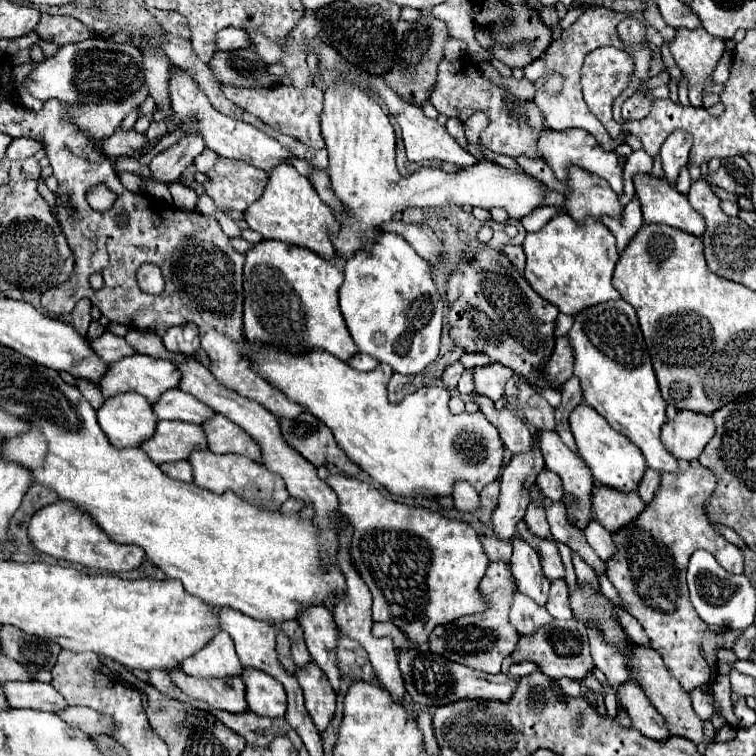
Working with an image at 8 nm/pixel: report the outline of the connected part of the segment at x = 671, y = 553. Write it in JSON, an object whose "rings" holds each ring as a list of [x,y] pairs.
{"rings":[[[679,460],[679,470],[677,472],[659,472],[661,474],[661,484],[649,504],[641,510],[641,514],[627,526],[619,528],[613,532],[613,542],[615,542],[615,554],[613,558],[607,560],[607,578],[619,592],[619,598],[623,602],[623,608],[637,618],[637,622],[643,626],[645,634],[649,636],[649,646],[657,650],[667,666],[667,670],[681,682],[685,690],[693,690],[701,686],[703,682],[709,682],[715,678],[715,668],[717,668],[717,658],[715,652],[717,648],[731,648],[733,640],[739,636],[739,632],[729,630],[729,628],[717,628],[701,622],[697,616],[693,604],[689,602],[689,592],[685,584],[685,572],[687,572],[687,562],[689,556],[703,548],[711,552],[717,562],[729,572],[729,574],[743,574],[743,556],[737,546],[729,544],[719,532],[713,530],[713,526],[707,520],[705,514],[705,504],[711,498],[711,494],[717,488],[717,480],[713,472],[705,466],[701,466],[697,460],[685,462]]]}

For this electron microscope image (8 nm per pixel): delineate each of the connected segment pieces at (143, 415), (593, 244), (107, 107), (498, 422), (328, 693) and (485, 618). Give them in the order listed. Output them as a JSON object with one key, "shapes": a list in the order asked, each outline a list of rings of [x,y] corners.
{"shapes":[[[[135,392],[107,398],[97,410],[97,420],[115,448],[139,446],[143,440],[153,436],[157,424],[151,404]]],[[[569,214],[553,216],[539,232],[529,232],[523,240],[527,256],[525,278],[533,290],[557,306],[563,314],[577,314],[583,308],[605,300],[619,300],[619,292],[611,284],[619,250],[615,236],[597,220],[577,224]]],[[[141,86],[141,90],[137,90],[123,102],[107,102],[103,106],[79,104],[79,106],[73,106],[69,114],[81,130],[89,130],[95,138],[109,136],[109,134],[115,134],[121,120],[131,110],[135,110],[145,98],[147,98],[147,86]]],[[[477,396],[475,402],[479,404],[479,408],[481,408],[481,412],[485,414],[485,418],[487,418],[493,426],[497,426],[503,444],[505,444],[513,454],[523,454],[523,452],[533,450],[531,432],[529,432],[529,428],[525,426],[525,422],[523,422],[519,416],[515,416],[515,414],[513,414],[511,410],[507,410],[507,408],[501,408],[501,410],[497,412],[495,404],[493,404],[489,398],[485,398],[485,396]]],[[[309,662],[295,668],[295,678],[303,690],[309,716],[313,718],[317,730],[323,732],[335,712],[335,692],[325,678],[325,672],[317,664]]],[[[501,560],[491,564],[481,580],[481,596],[489,598],[487,610],[483,610],[481,614],[461,616],[455,622],[449,622],[445,626],[437,626],[427,638],[427,642],[431,644],[429,652],[441,654],[443,658],[451,658],[453,662],[467,664],[473,670],[481,670],[487,674],[499,674],[503,658],[507,658],[513,652],[517,638],[519,638],[517,630],[509,624],[509,616],[507,616],[515,590],[517,586],[515,586],[509,566]]]]}

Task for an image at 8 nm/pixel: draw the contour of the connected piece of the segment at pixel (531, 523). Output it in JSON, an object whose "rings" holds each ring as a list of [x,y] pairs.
{"rings":[[[529,502],[529,508],[527,508],[527,514],[525,514],[525,522],[527,522],[527,528],[531,534],[539,536],[539,538],[549,538],[551,532],[549,532],[549,522],[545,518],[545,510],[535,504],[535,502]]]}

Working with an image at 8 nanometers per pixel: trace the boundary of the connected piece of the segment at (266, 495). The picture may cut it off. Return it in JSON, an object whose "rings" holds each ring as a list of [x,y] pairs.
{"rings":[[[195,450],[189,454],[189,464],[193,466],[193,480],[197,486],[211,490],[211,492],[225,492],[231,490],[239,498],[243,498],[249,504],[267,508],[267,510],[279,510],[283,502],[289,498],[285,484],[277,474],[263,468],[259,462],[253,462],[251,458],[245,458],[241,454],[213,454],[211,450]]]}

